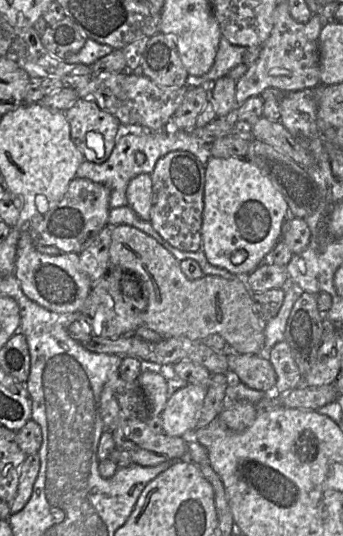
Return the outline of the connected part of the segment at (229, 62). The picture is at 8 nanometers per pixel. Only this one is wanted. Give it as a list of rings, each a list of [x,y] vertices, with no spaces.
[[[221,37],[213,66],[205,75],[188,79],[191,86],[210,86],[217,79],[229,75],[230,71],[241,64],[252,66],[260,56],[262,47],[242,47],[231,44]]]

